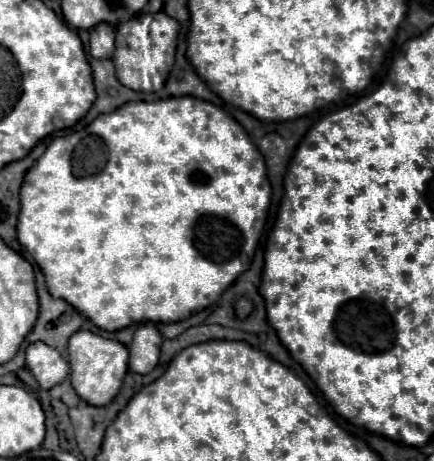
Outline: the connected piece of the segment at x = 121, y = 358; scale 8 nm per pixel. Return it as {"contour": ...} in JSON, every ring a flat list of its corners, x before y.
{"contour":[[77,331,69,339,69,365,71,365,71,383,75,393,89,405,109,405,119,393,123,377,127,373,127,347,119,341,105,339,91,331]]}

